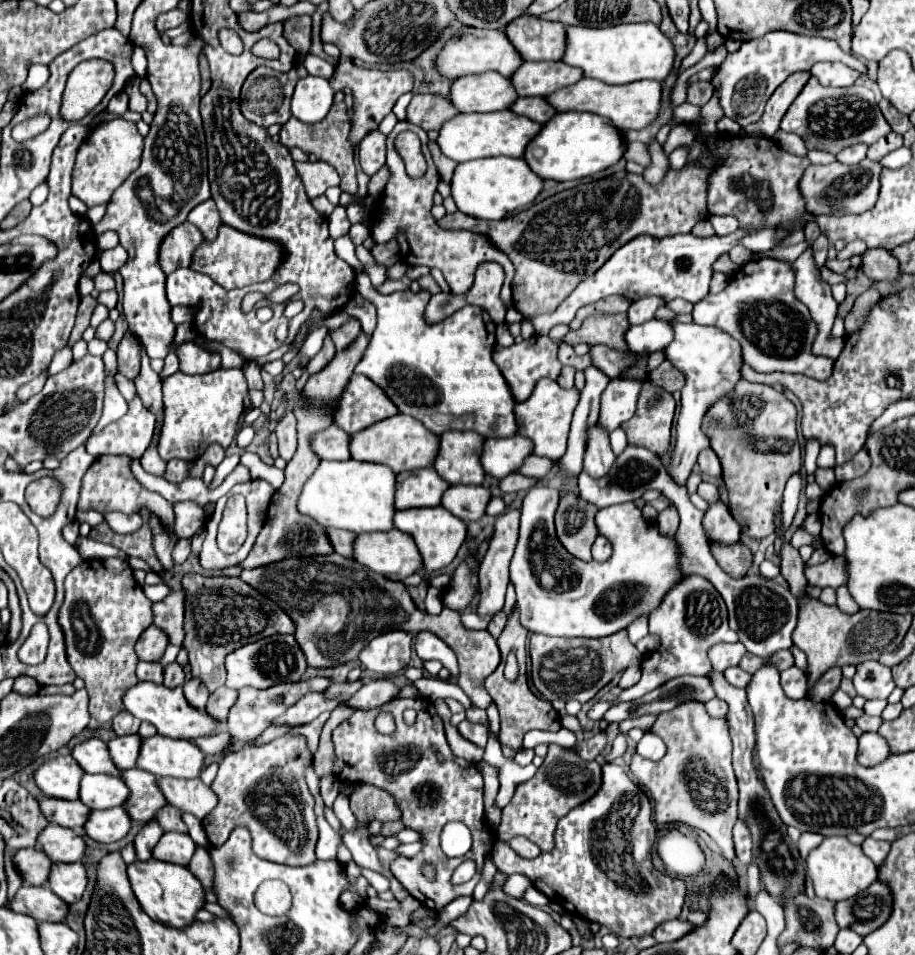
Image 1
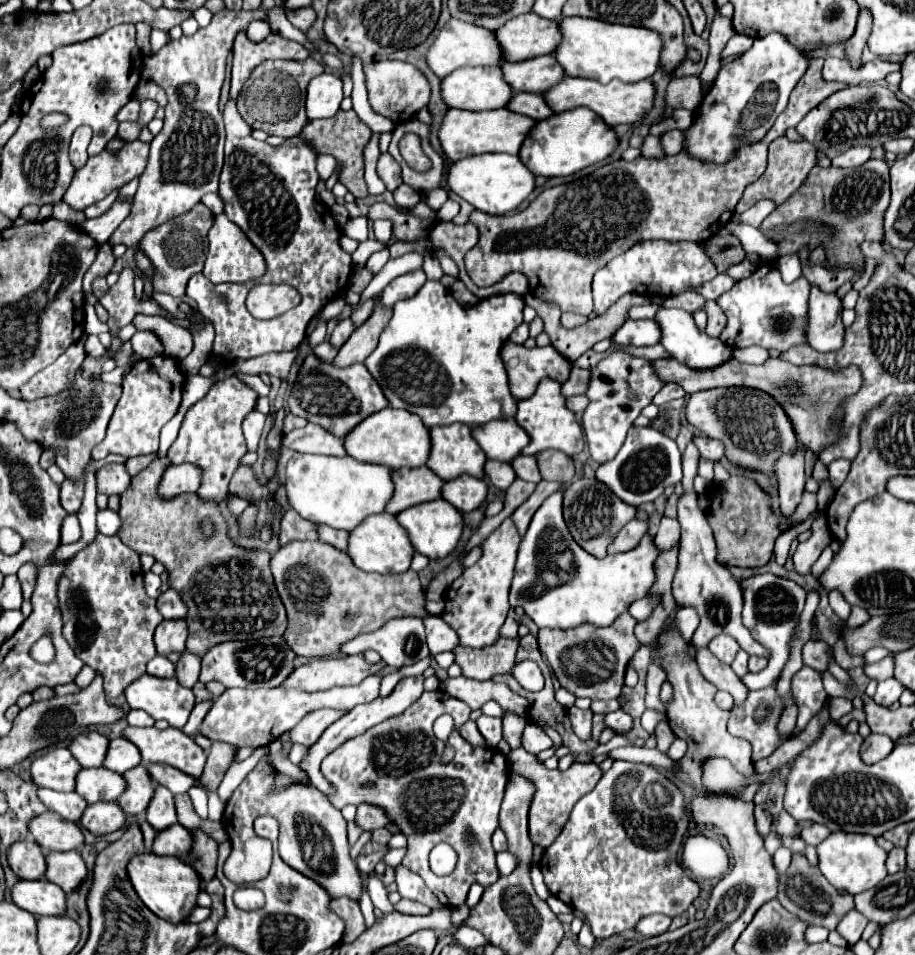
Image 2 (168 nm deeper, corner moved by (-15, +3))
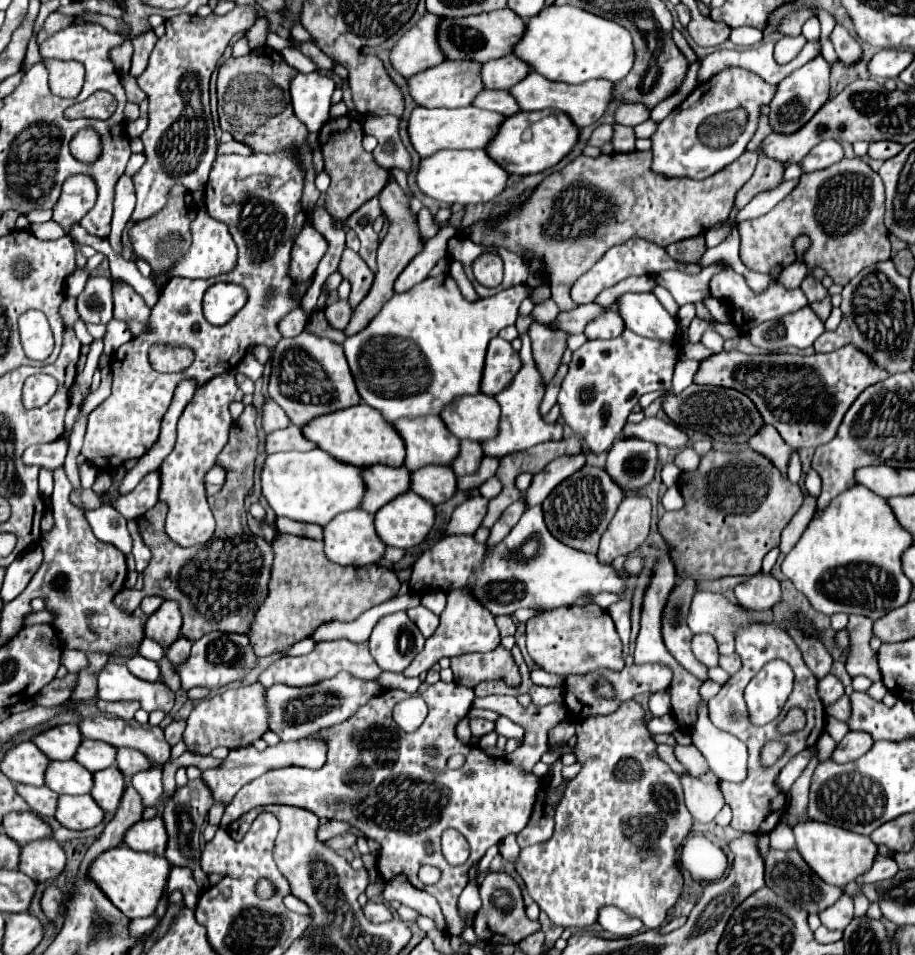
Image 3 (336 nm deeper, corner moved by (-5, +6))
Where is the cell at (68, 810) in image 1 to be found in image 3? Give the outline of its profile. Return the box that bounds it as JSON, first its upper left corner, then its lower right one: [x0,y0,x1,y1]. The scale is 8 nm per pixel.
[18,786,58,816]

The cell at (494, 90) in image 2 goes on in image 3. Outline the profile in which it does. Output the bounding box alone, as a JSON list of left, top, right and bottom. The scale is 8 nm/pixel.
[408,60,484,108]

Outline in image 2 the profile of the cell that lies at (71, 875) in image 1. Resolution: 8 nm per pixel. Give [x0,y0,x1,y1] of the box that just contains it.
[44,851,86,893]

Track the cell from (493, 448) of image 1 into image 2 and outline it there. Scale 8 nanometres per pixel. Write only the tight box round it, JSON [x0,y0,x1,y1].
[472,419,530,463]

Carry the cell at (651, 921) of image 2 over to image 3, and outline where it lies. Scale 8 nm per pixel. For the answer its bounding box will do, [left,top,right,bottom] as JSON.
[598,908,642,938]

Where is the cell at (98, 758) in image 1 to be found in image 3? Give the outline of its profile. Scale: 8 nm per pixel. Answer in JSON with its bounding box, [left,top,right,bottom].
[32,724,82,760]

